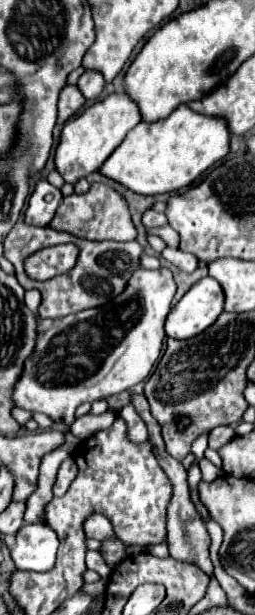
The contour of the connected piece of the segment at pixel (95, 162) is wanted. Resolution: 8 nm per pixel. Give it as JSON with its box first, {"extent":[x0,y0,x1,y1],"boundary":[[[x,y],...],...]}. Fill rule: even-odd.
{"extent":[54,95,140,183],"boundary":[[[110,95],[92,107],[88,107],[82,115],[66,123],[60,135],[60,143],[56,147],[54,163],[56,171],[64,177],[66,183],[78,183],[78,179],[88,177],[90,173],[98,171],[102,163],[110,157],[110,153],[124,141],[126,133],[140,123],[140,111],[136,103],[126,95]]]}

